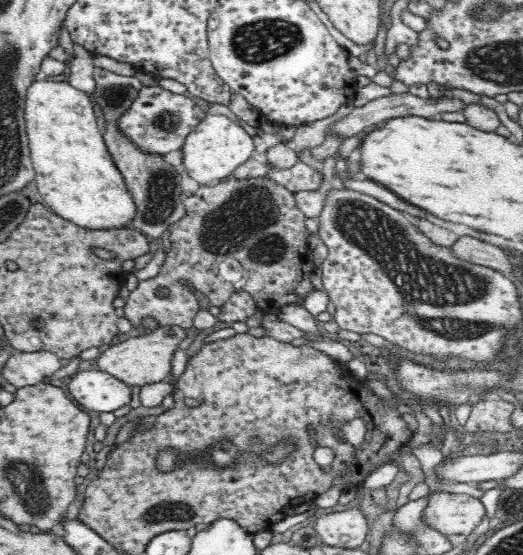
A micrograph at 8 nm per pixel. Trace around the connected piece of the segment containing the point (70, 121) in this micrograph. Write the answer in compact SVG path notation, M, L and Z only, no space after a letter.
M40 76L29 86L26 91L24 119L37 189L45 206L50 206L57 216L83 229L133 228L131 224L136 217L137 207L97 128L94 109L89 95L73 88L67 81L47 82Z

